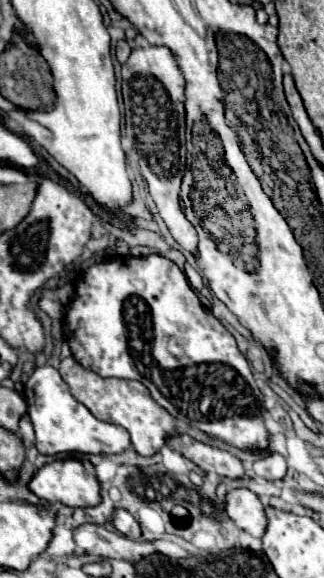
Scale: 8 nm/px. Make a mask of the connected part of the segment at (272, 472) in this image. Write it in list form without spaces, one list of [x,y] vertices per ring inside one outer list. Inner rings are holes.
[[[266,453],[254,463],[254,471],[258,477],[264,477],[268,481],[278,481],[286,475],[286,459],[278,453]]]

